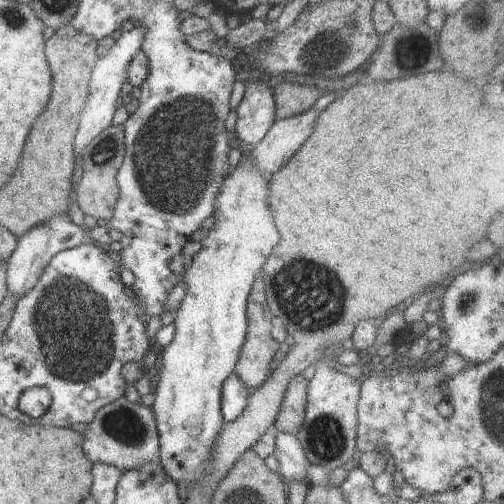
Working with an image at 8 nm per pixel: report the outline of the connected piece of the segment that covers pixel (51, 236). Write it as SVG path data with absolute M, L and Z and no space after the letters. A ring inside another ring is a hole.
M56 215L49 221L36 225L21 237L17 238L14 252L9 256L7 263L7 287L9 294L15 301L24 296L31 288L37 285L40 275L44 272L50 259L61 250L77 247L87 240L88 235L66 215Z

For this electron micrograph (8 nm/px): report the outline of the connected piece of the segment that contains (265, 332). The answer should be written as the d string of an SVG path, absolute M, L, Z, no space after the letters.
M253 284L250 296L247 302L247 333L246 338L238 357L234 373L249 387L257 389L269 377L268 369L272 362L274 352L279 350L279 342L277 342L270 334L271 315L269 306L266 302L266 294L264 294L264 284Z

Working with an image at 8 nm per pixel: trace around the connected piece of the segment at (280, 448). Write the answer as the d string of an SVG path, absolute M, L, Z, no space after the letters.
M280 431L274 432L275 449L273 454L279 462L278 473L282 476L282 480L286 483L289 480L305 480L310 488L310 482L306 476L306 467L310 462L302 448L302 442L294 435Z

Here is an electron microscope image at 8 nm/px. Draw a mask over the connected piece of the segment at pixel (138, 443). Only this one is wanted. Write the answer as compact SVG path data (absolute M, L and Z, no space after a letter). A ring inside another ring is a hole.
M121 397L96 411L92 422L82 434L82 450L92 463L114 465L121 472L141 467L141 464L159 460L159 434L157 424L146 401L130 402Z

